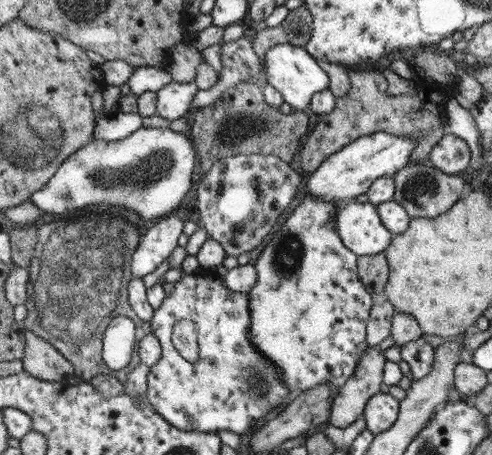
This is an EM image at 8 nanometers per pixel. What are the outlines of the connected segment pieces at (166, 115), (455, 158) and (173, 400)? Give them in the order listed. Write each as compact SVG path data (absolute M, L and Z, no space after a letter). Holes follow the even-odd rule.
M169 82L155 92L155 116L161 122L171 122L189 112L189 102L197 92L197 84Z
M445 132L445 136L441 136L431 148L427 164L431 164L437 172L455 176L471 164L471 148L467 146L467 140Z
M197 268L193 274L183 274L169 294L161 294L161 304L157 310L153 310L153 316L149 320L149 334L157 338L161 346L161 358L157 364L149 368L147 374L147 392L143 400L147 400L169 426L185 432L233 432L237 436L245 436L251 432L265 416L279 414L281 408L285 408L295 394L289 394L289 386L285 386L285 380L281 376L281 370L253 344L249 338L251 328L251 310L249 310L249 294L247 292L235 292L229 290L215 274L215 268ZM177 320L189 320L197 328L197 346L199 356L197 362L187 362L171 344L173 326Z

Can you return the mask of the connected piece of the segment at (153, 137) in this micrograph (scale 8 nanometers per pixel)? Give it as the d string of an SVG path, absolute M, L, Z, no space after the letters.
M167 124L155 128L135 128L123 140L107 142L93 140L73 152L55 176L41 188L41 192L31 196L37 208L47 216L65 216L81 208L93 208L99 204L111 204L137 212L137 218L147 224L155 220L165 220L177 212L185 194L191 192L191 176L195 170L195 146L181 132L171 132Z

